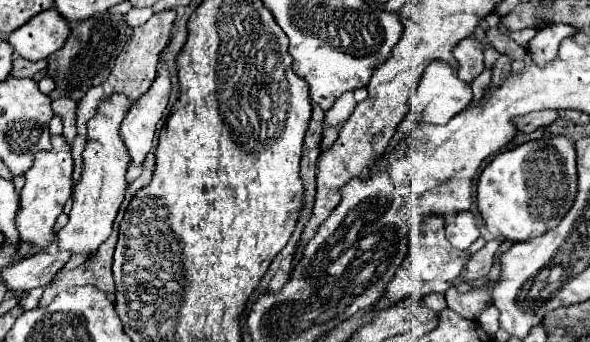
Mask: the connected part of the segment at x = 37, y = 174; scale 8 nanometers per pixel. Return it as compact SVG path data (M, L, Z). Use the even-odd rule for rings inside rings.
M52 135L52 149L50 151L38 151L34 155L32 167L26 171L26 183L20 191L20 213L16 217L16 225L20 231L20 237L24 243L32 243L32 251L46 251L52 241L52 227L56 217L62 213L66 201L72 195L72 171L74 171L74 159L72 159L72 147L66 143L64 135Z

